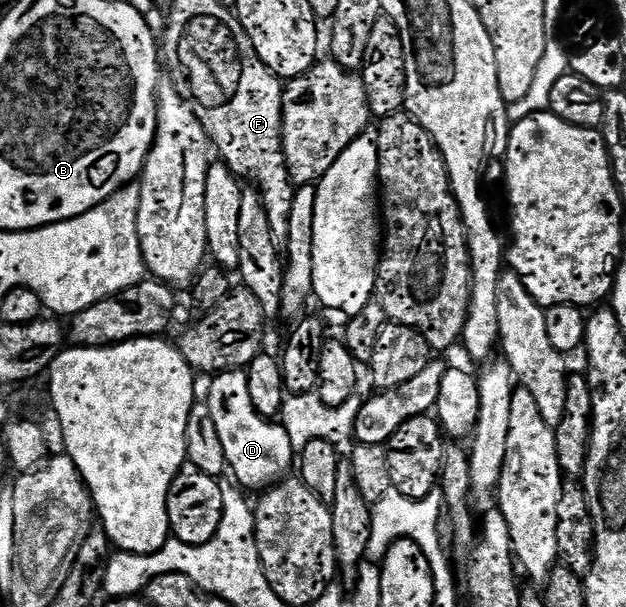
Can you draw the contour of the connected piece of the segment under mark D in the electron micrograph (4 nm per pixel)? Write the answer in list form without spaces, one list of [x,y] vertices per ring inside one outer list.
[[[244,370],[222,371],[210,380],[209,397],[205,402],[216,422],[221,447],[225,452],[230,472],[236,484],[244,490],[261,491],[280,482],[287,470],[292,470],[297,453],[289,441],[289,433],[282,422],[266,420],[253,409],[250,400],[248,377]]]

